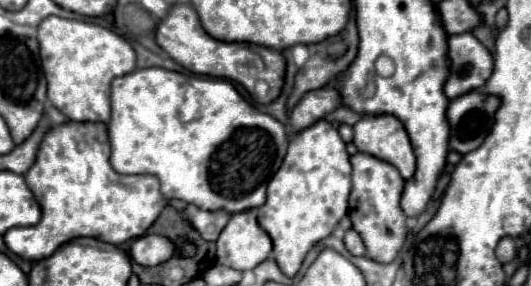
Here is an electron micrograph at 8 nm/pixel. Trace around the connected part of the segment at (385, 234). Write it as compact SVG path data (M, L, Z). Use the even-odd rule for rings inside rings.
M357 153L351 157L351 165L353 165L353 177L351 177L353 191L349 197L349 215L353 221L353 229L361 235L365 247L369 249L367 255L373 261L391 263L407 237L407 227L405 227L407 217L399 207L405 181L391 163L385 163L373 155Z

